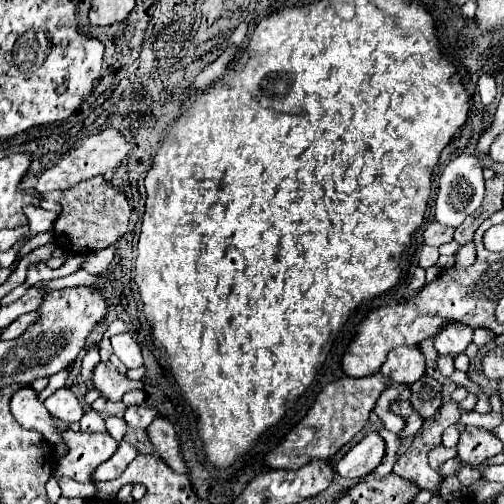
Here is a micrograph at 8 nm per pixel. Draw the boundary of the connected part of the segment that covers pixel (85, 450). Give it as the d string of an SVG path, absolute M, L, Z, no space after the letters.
M63 431L61 437L69 447L69 453L57 463L55 477L71 477L79 483L89 483L93 481L91 475L95 473L95 467L99 467L103 461L115 455L117 441L105 431L103 433Z

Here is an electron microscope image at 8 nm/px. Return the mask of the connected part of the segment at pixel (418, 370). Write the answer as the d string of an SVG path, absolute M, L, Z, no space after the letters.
M397 347L387 355L387 361L381 367L381 373L391 379L391 383L415 383L425 373L425 357L417 347Z

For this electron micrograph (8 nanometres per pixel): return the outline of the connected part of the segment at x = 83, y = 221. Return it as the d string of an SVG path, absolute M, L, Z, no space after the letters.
M103 177L87 179L67 191L49 191L43 195L45 199L53 199L63 205L61 215L55 221L55 245L65 249L67 253L75 255L87 255L99 249L111 247L121 235L127 233L129 213L131 207L125 199L125 195L111 187Z

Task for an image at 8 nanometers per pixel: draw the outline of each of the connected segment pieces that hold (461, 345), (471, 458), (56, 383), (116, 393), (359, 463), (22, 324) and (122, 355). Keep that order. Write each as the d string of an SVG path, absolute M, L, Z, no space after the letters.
M451 323L447 327L441 327L437 335L433 335L433 343L441 355L455 357L465 351L465 347L471 343L471 337L473 337L471 327L467 327L465 323Z
M465 427L457 443L459 461L473 469L485 467L485 461L499 455L501 451L503 451L503 443L493 433L475 427Z
M63 369L63 371L59 371L59 373L51 375L51 377L49 377L49 385L47 385L41 393L37 393L37 399L39 399L39 401L45 401L47 397L51 397L51 393L55 393L57 389L61 389L61 387L65 385L67 375L69 375L69 371L67 371L67 369Z
M99 363L93 369L91 375L91 385L101 393L103 399L107 401L121 401L121 397L131 391L131 389L141 389L143 383L141 381L131 381L127 379L127 375L119 373L117 367L113 367L111 363Z
M369 433L337 463L337 473L349 479L363 479L371 475L385 457L385 441L379 433Z
M33 311L33 313L25 313L25 315L21 315L19 319L15 319L5 331L3 331L3 335L1 335L1 339L15 339L15 337L19 337L19 335L23 335L23 331L31 325L31 323L35 323L35 319L39 317L39 313L37 311Z
M127 331L111 337L111 343L113 343L113 353L121 359L121 363L125 367L141 367L143 365L141 349Z

